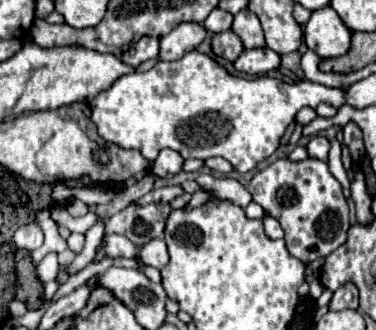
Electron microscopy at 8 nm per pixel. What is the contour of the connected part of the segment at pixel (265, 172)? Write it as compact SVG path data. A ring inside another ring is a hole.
M279 158L277 162L259 170L247 184L247 190L251 192L253 202L263 206L267 216L279 220L285 230L287 250L297 260L309 264L317 258L325 258L347 240L347 230L351 226L347 200L341 184L335 180L325 162L315 158L301 162Z

